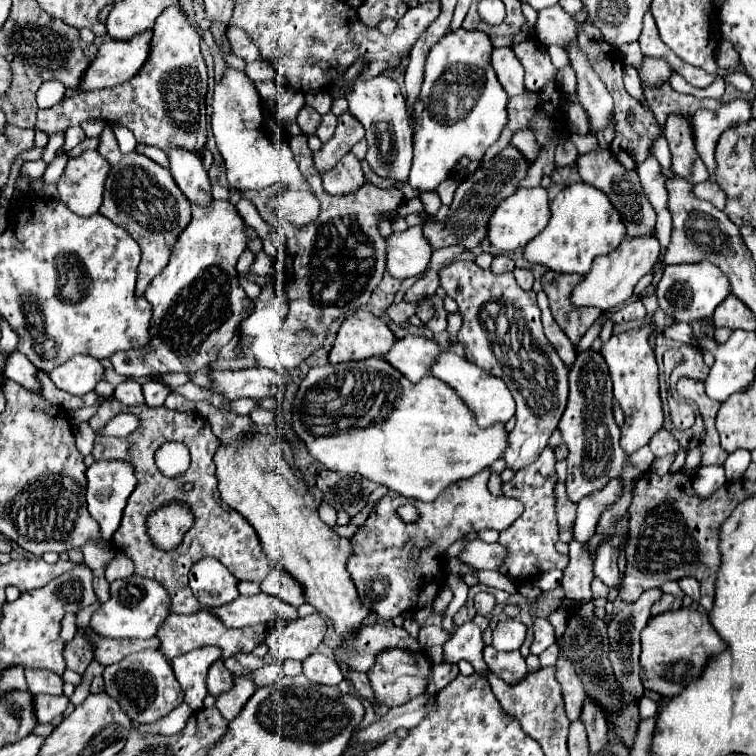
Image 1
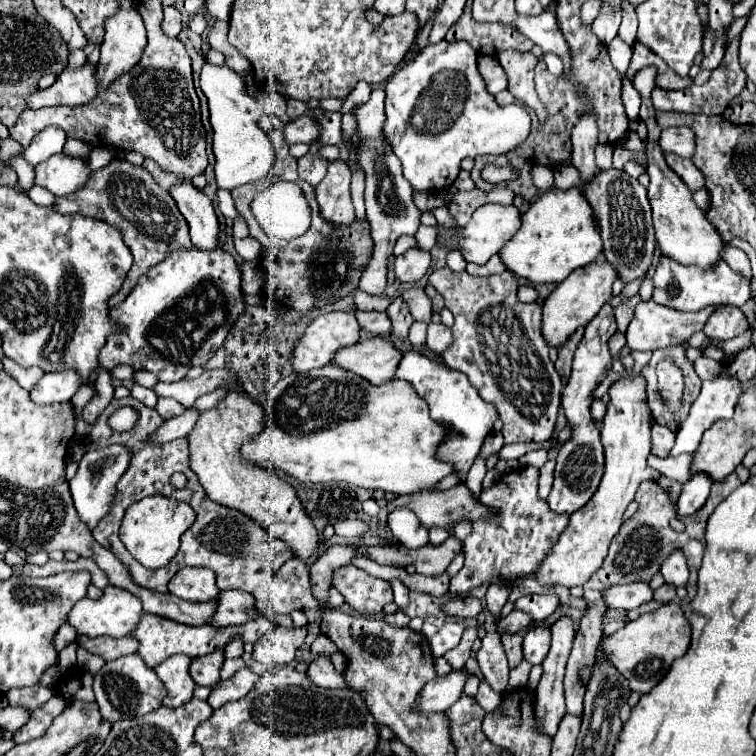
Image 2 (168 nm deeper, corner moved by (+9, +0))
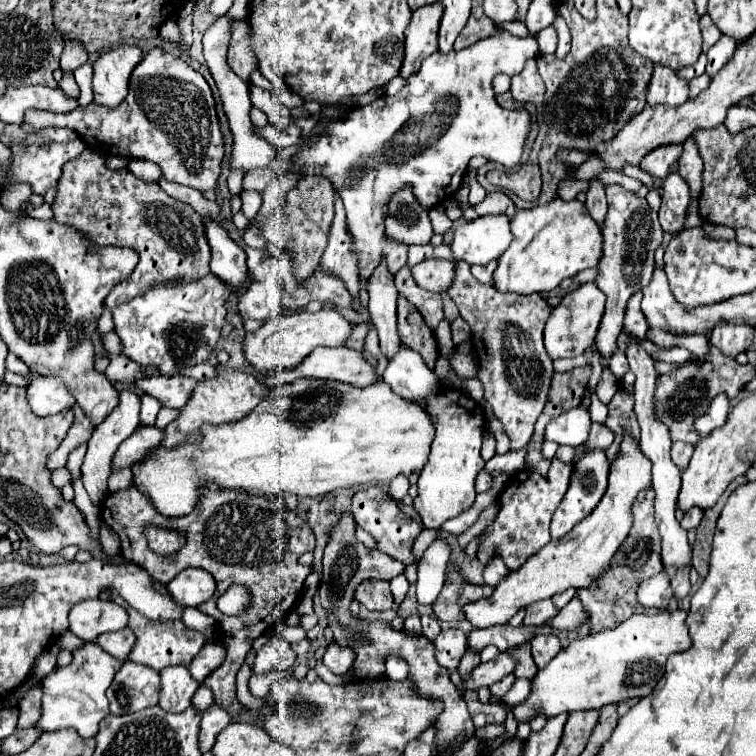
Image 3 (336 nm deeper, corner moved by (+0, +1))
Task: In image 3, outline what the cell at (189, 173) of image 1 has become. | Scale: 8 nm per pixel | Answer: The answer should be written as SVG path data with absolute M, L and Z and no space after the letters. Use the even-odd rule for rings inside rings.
M205 218L205 232L211 246L211 274L217 274L233 292L239 292L249 278L245 252L229 238L223 224Z

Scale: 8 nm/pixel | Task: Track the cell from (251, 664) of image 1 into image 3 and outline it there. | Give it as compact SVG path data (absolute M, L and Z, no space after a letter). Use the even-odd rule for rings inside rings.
M213 704L209 708L209 712L203 714L201 718L201 738L199 738L199 746L201 746L201 752L209 752L213 742L215 742L215 736L231 722L231 716L225 714L223 708L219 708L217 704Z

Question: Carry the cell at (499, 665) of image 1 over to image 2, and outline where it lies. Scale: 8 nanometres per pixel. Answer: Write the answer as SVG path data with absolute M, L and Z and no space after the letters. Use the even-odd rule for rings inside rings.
M488 631L488 635L482 639L482 647L476 653L476 659L480 663L484 679L490 683L490 687L496 693L504 693L508 687L508 659L504 655L500 635L496 631Z

